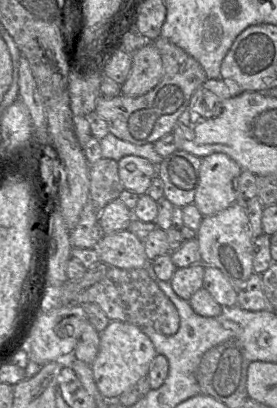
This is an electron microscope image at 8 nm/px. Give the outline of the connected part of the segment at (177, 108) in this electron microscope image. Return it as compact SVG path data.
M160 36L149 43L156 46L163 64L163 76L157 86L138 97L104 97L100 93L96 102L96 112L107 123L109 133L135 145L153 144L172 133L194 92L208 79L202 66L193 57L166 38Z

